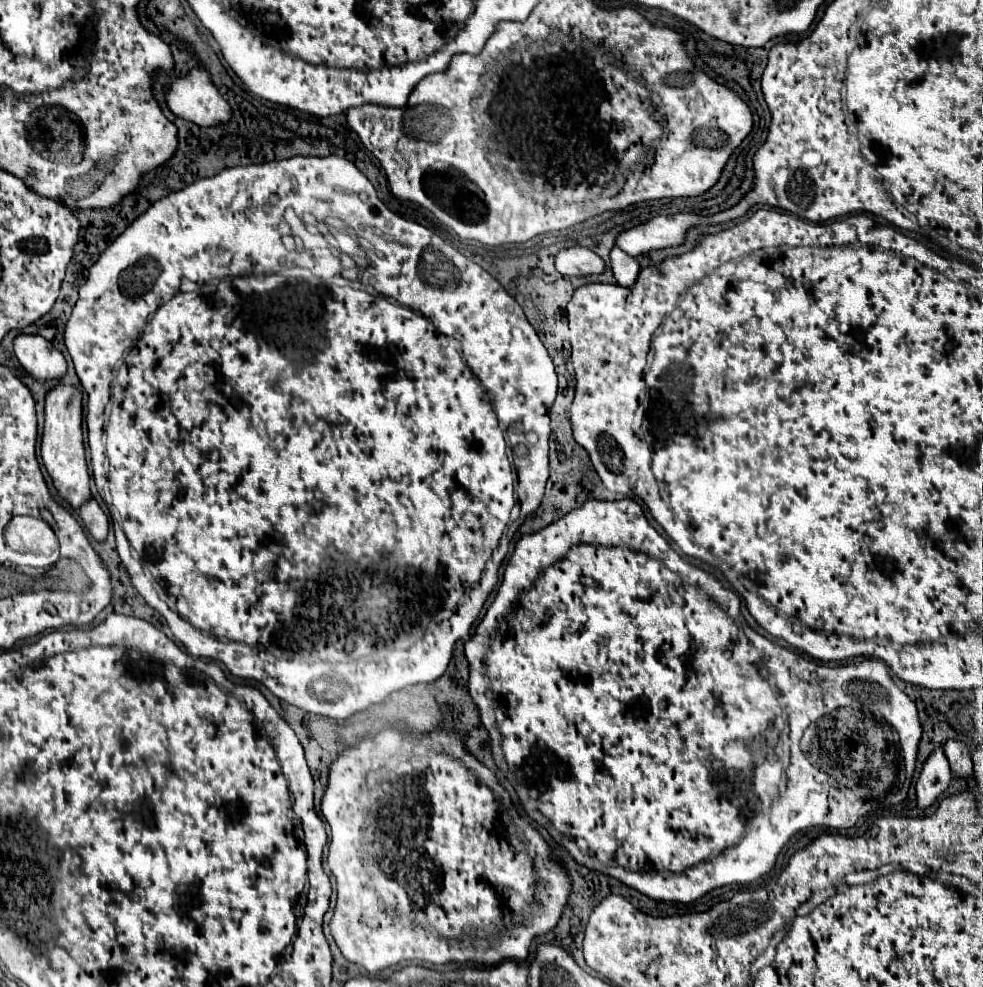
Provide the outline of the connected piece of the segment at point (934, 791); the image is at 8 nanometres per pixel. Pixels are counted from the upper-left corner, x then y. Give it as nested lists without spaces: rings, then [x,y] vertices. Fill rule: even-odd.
[[[942,745],[934,749],[934,753],[926,759],[922,765],[918,783],[916,783],[916,795],[918,795],[918,807],[928,807],[936,801],[936,797],[946,791],[950,785],[952,771],[948,765],[948,759],[944,755]]]

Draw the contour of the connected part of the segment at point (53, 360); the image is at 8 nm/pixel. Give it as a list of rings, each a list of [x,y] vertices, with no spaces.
[[[18,333],[14,339],[14,353],[22,367],[38,381],[60,379],[66,373],[66,359],[42,335]]]

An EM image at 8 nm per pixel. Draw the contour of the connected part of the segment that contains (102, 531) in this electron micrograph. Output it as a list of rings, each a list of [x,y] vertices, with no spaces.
[[[90,497],[82,507],[80,507],[80,517],[84,519],[86,529],[100,541],[106,539],[108,533],[108,517],[102,511],[102,507],[98,505],[98,501],[94,497]]]

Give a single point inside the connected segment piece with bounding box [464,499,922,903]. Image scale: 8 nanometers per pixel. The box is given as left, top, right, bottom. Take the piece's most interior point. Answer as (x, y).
(711, 731)

